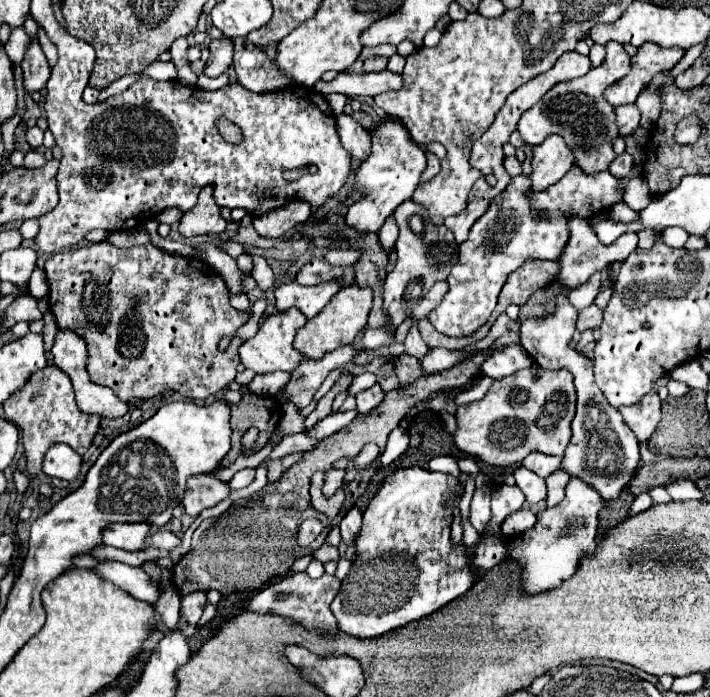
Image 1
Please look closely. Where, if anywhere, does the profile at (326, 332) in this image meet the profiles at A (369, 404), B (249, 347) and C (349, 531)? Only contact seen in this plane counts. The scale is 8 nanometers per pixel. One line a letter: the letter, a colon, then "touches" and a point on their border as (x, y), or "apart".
A: apart
B: touches (295, 338)
C: apart

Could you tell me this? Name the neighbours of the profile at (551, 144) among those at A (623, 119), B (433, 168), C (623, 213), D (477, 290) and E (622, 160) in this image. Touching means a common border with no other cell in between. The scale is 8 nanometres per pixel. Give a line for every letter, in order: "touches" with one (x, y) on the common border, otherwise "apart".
A: apart
B: apart
C: apart
D: touches (550, 185)
E: apart

